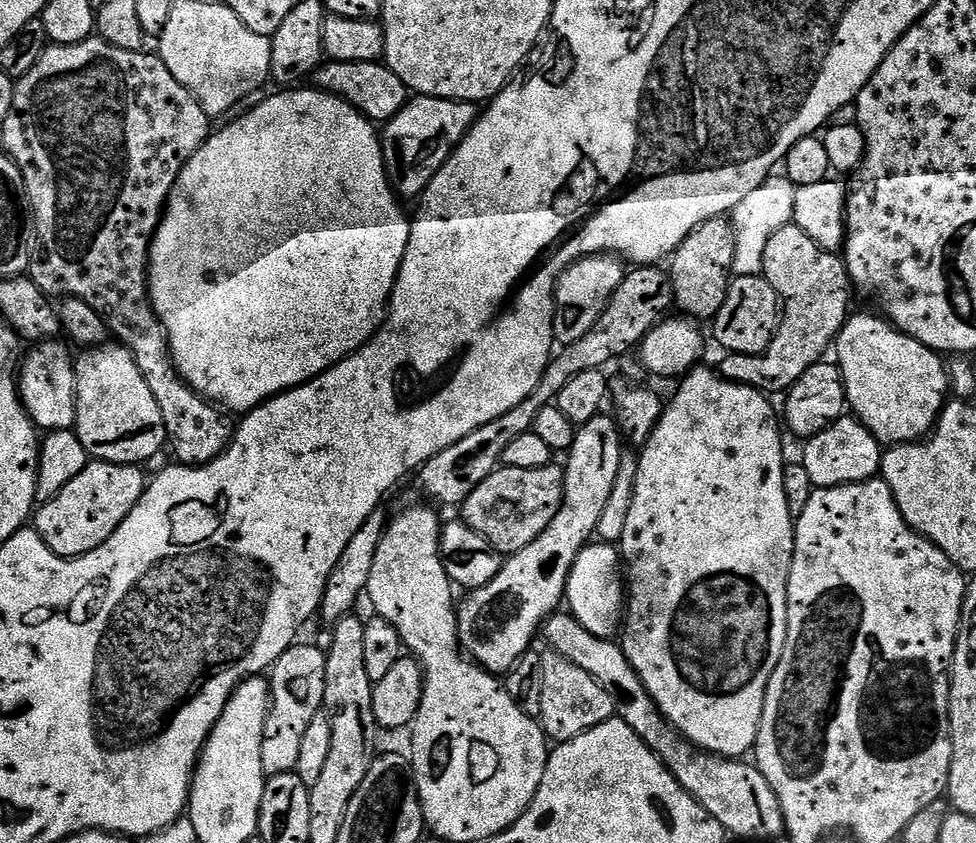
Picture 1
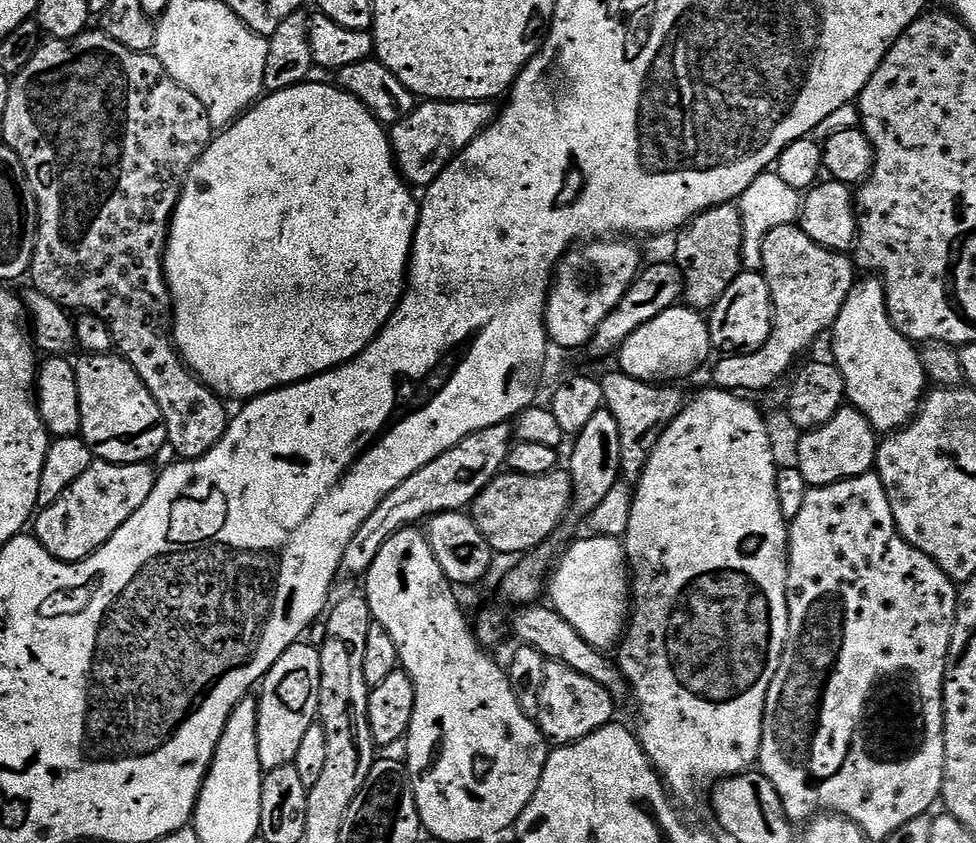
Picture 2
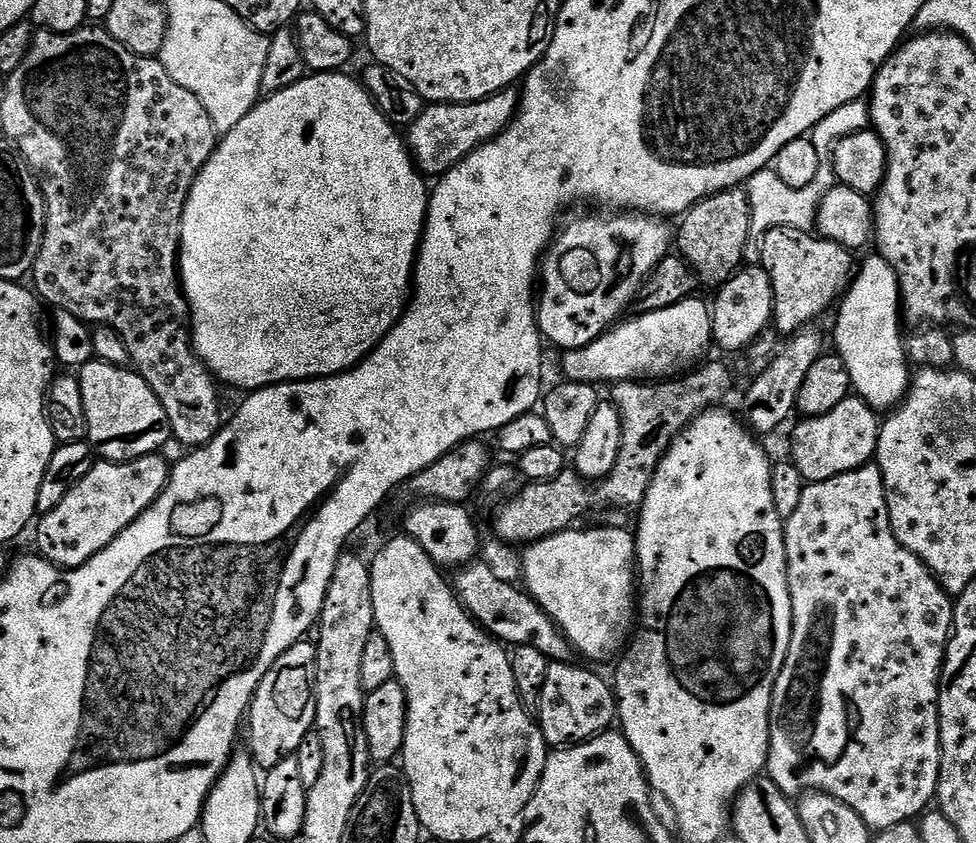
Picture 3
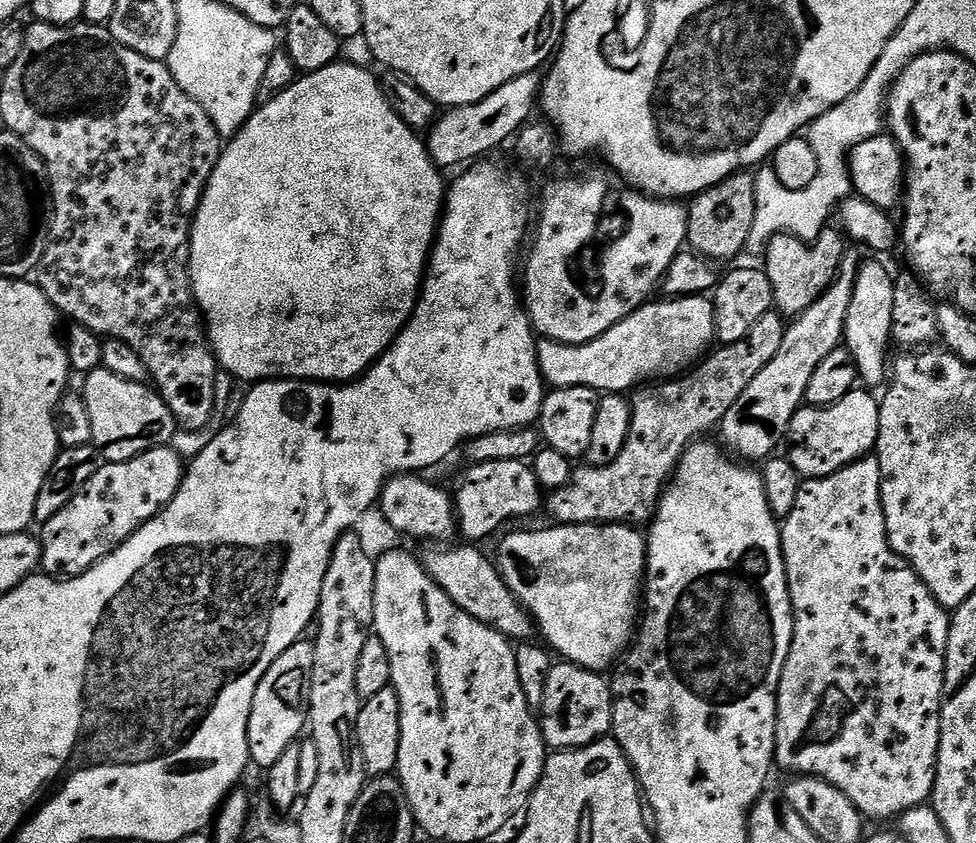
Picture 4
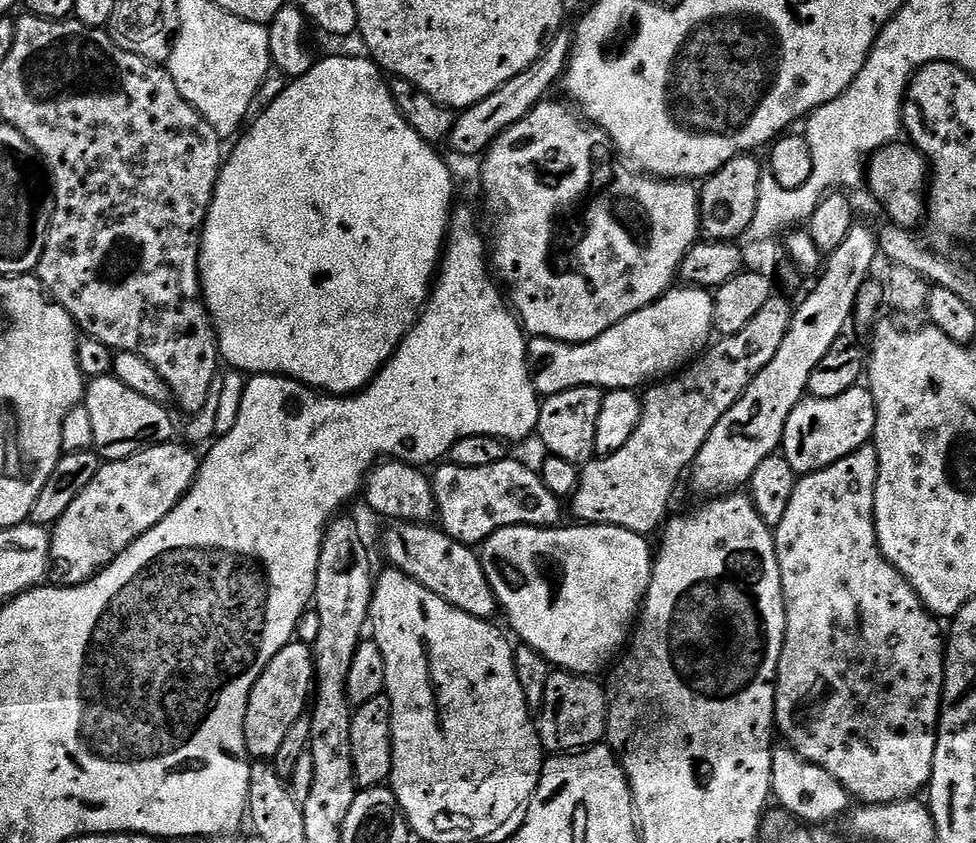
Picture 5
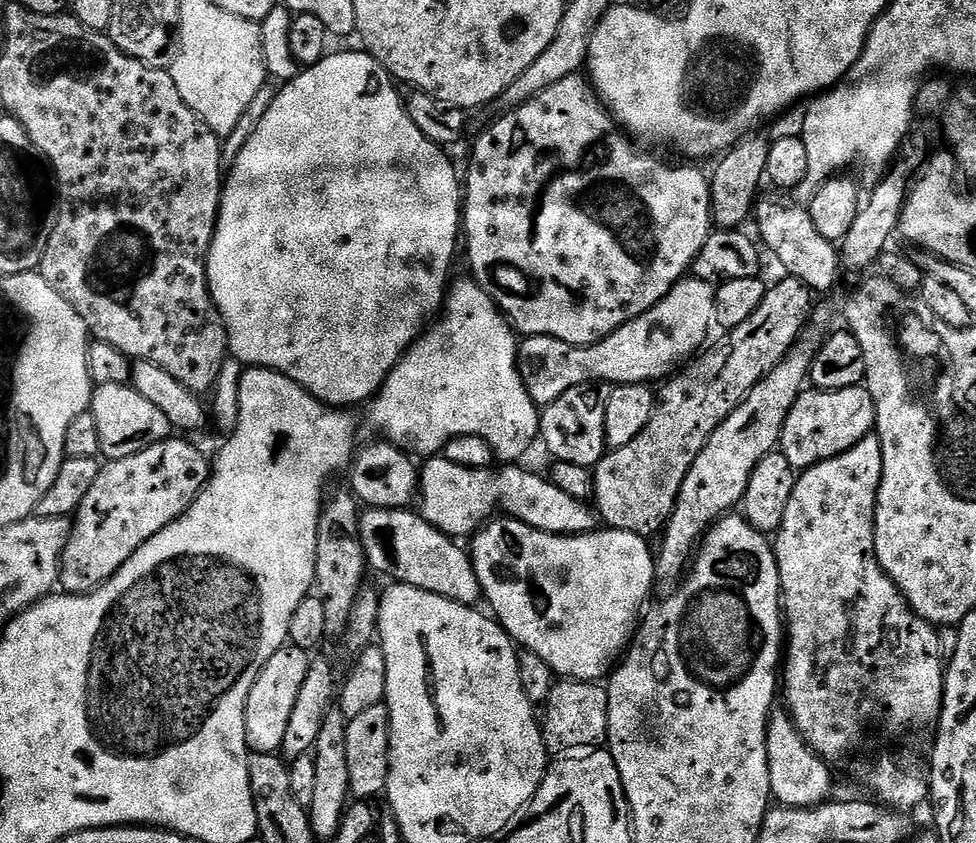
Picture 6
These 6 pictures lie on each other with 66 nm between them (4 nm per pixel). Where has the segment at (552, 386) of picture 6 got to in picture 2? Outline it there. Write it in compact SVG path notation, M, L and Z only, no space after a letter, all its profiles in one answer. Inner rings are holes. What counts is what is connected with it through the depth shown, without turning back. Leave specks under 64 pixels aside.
M677 306L658 314L658 318L650 318L650 322L646 322L646 326L634 330L634 334L630 334L630 338L626 338L626 342L621 344L618 349L618 357L620 356L618 368L627 376L633 376L647 384L668 386L673 382L680 382L676 380L684 380L687 376L694 375L704 363L706 363L705 365L709 363L708 355L713 355L713 352L707 319L690 307Z

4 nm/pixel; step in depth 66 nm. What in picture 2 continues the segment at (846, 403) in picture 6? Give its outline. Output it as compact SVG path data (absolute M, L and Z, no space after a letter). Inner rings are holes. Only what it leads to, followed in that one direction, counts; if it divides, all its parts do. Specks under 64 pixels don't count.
M841 408L838 414L834 414L834 418L830 418L830 422L826 422L821 428L805 431L801 436L804 437L796 448L794 464L802 470L802 478L806 478L809 488L830 486L873 471L878 433L856 408Z

